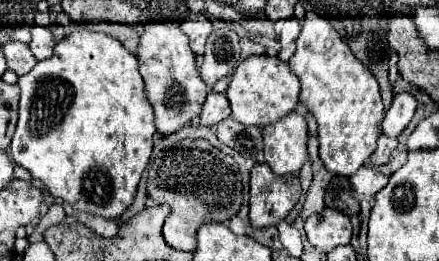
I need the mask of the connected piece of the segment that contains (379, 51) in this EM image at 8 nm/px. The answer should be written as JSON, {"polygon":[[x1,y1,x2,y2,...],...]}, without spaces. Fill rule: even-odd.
{"polygon":[[363,17,363,19,333,19,331,21,343,41,351,47,353,55,367,65,381,87,381,97,385,109,391,107,393,91,387,79,387,61,391,47,387,45,387,19,383,17]]}

